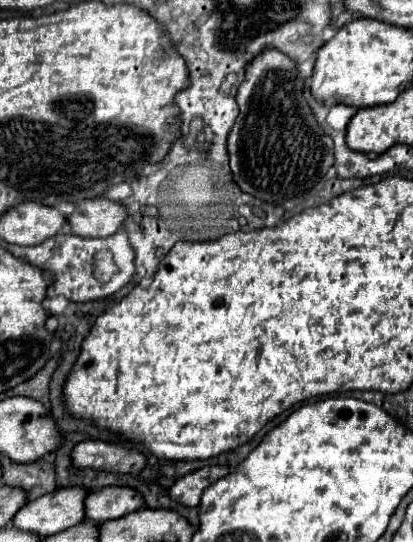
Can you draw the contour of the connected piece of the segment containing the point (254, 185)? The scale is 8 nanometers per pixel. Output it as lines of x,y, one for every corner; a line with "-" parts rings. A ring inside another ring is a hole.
268,46
258,56
254,56
254,60
246,64
246,76
238,86
236,102
240,106
240,114
228,134
228,154
234,180
242,192
262,202
282,206
288,200
310,194
328,178
328,172
334,166
334,140
318,124
310,104
306,102
304,78
298,76
296,62
288,54

